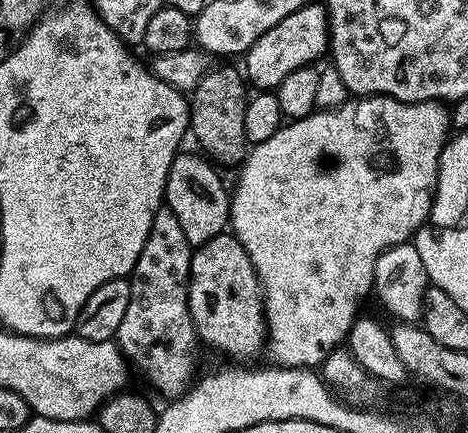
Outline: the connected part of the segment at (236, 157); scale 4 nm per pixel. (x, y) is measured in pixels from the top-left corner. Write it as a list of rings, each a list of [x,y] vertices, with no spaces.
[[[223,65],[220,69],[209,68],[190,94],[190,136],[195,136],[196,143],[200,145],[198,148],[216,162],[224,161],[227,165],[238,166],[249,152],[249,142],[245,135],[245,107],[249,100],[246,88],[244,74],[240,70],[238,73],[231,65]]]

